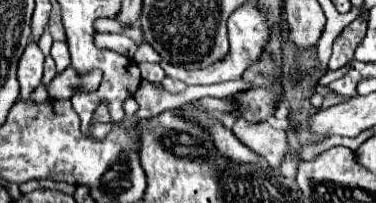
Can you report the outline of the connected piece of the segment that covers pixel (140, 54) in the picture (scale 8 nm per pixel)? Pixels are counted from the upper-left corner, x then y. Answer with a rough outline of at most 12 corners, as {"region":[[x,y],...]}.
{"region":[[145,42],[135,54],[135,62],[155,62],[161,56]]}

